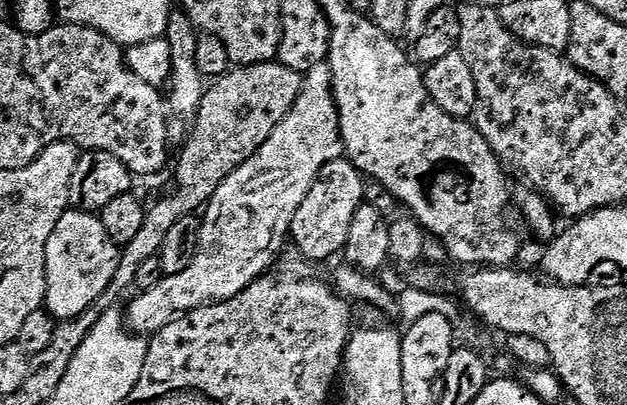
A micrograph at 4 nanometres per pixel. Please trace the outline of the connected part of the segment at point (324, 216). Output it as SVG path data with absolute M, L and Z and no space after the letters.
M347 159L332 161L319 171L315 183L311 183L311 191L303 203L299 203L299 211L295 211L295 219L291 219L289 237L294 245L309 261L329 261L333 256L344 254L347 235L351 232L351 219L355 219L355 211L366 200L366 178Z

